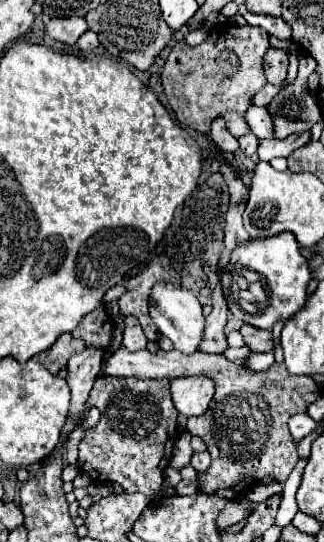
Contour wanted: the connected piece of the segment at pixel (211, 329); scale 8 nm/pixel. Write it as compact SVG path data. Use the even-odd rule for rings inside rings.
M220 284L214 288L214 294L212 294L212 300L214 300L214 308L212 308L212 314L206 318L206 326L204 326L204 338L198 346L200 352L206 352L206 354L222 354L226 348L228 348L228 342L226 342L226 334L224 334L224 326L226 326L226 302L224 302L224 296L222 296L222 290L220 290Z

